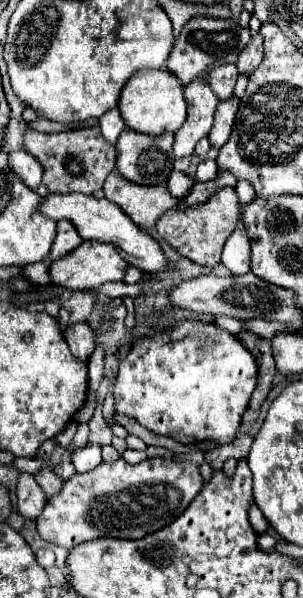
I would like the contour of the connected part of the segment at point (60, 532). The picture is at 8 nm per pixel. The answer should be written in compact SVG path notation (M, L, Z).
M122 457L114 463L102 461L96 469L76 473L64 481L62 491L48 499L36 517L36 527L44 541L66 549L100 537L142 539L180 517L200 489L202 475L190 461L162 457L152 457L138 465L126 463Z

